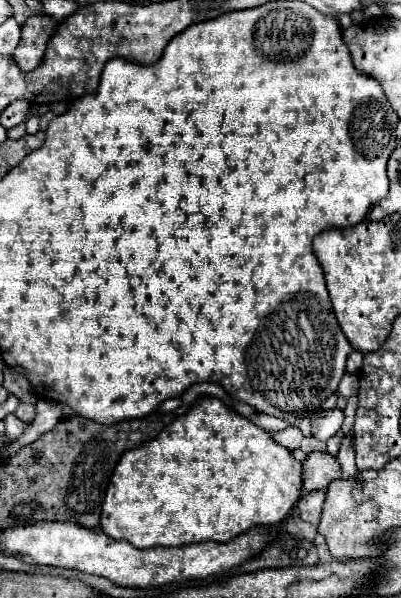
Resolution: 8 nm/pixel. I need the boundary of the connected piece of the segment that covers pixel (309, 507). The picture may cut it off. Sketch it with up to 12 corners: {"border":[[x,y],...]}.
{"border":[[309,491],[297,503],[303,521],[317,525],[325,491]]}

